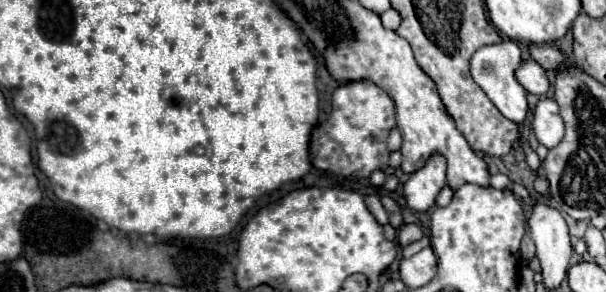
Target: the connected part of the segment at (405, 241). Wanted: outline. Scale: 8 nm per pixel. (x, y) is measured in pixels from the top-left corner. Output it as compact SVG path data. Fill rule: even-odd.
M402 225L400 229L398 229L398 243L400 243L400 247L406 247L406 245L410 245L410 243L414 243L414 241L420 241L422 239L422 229L418 227L418 225Z

